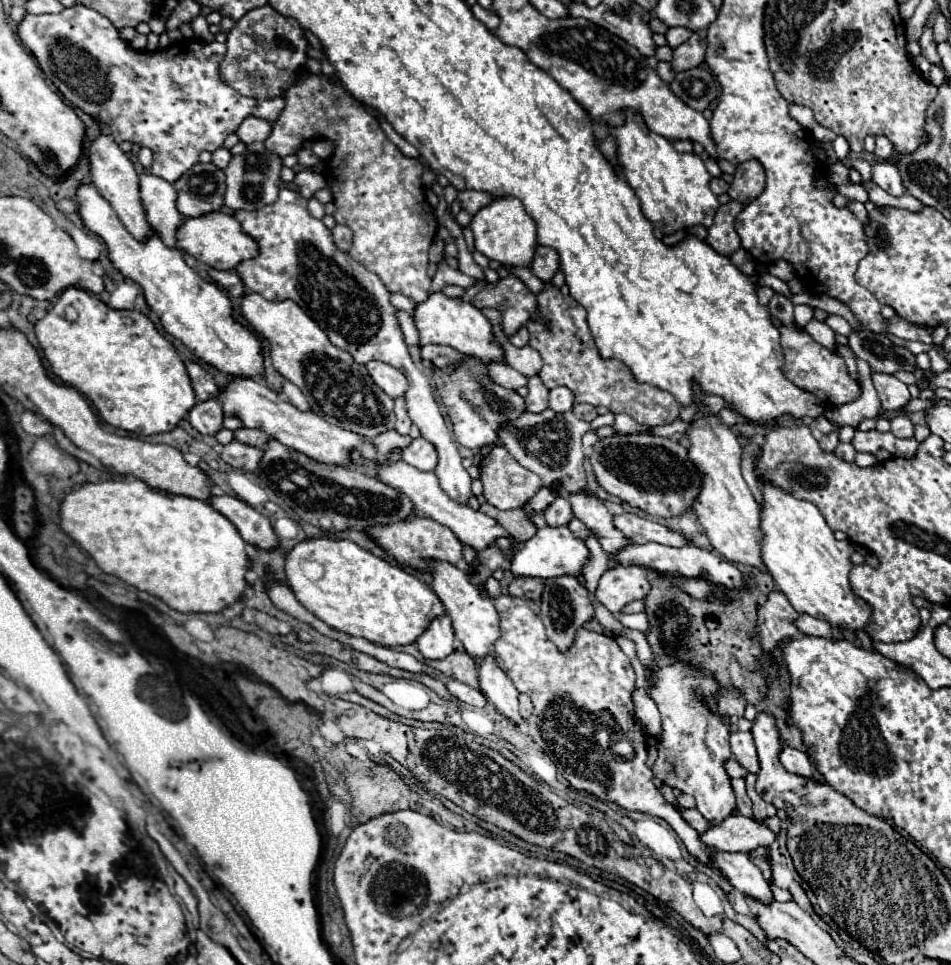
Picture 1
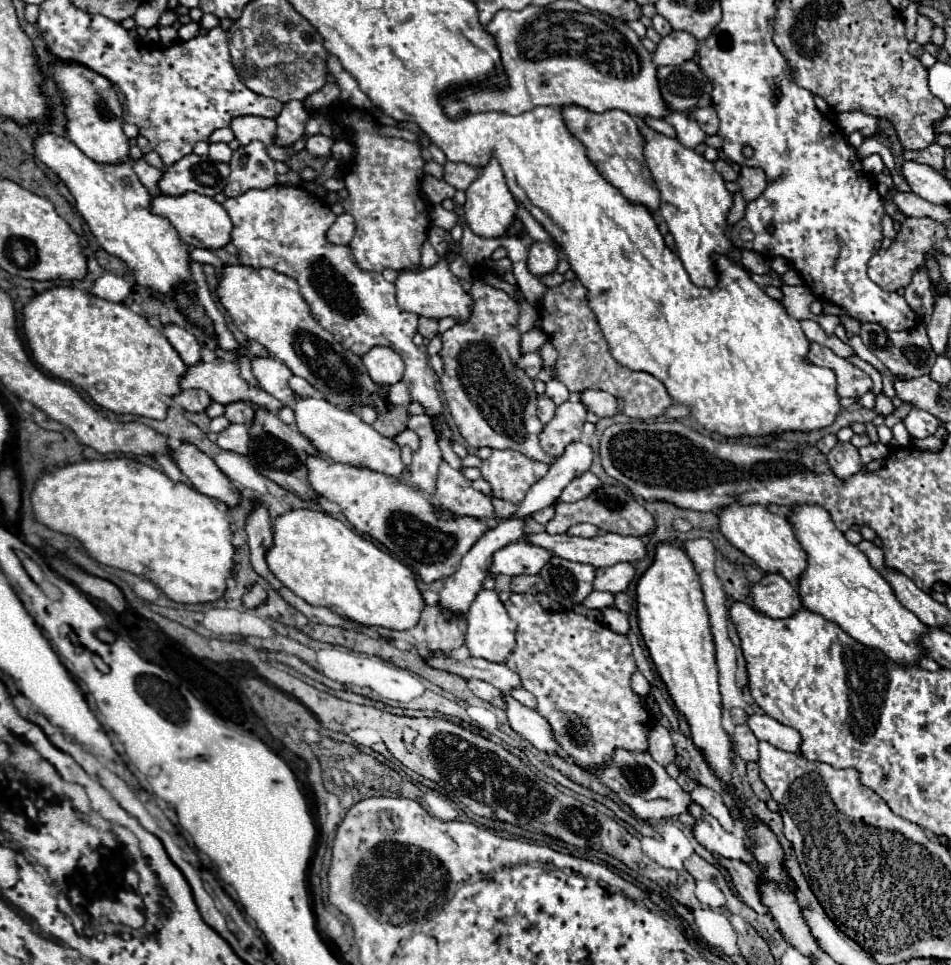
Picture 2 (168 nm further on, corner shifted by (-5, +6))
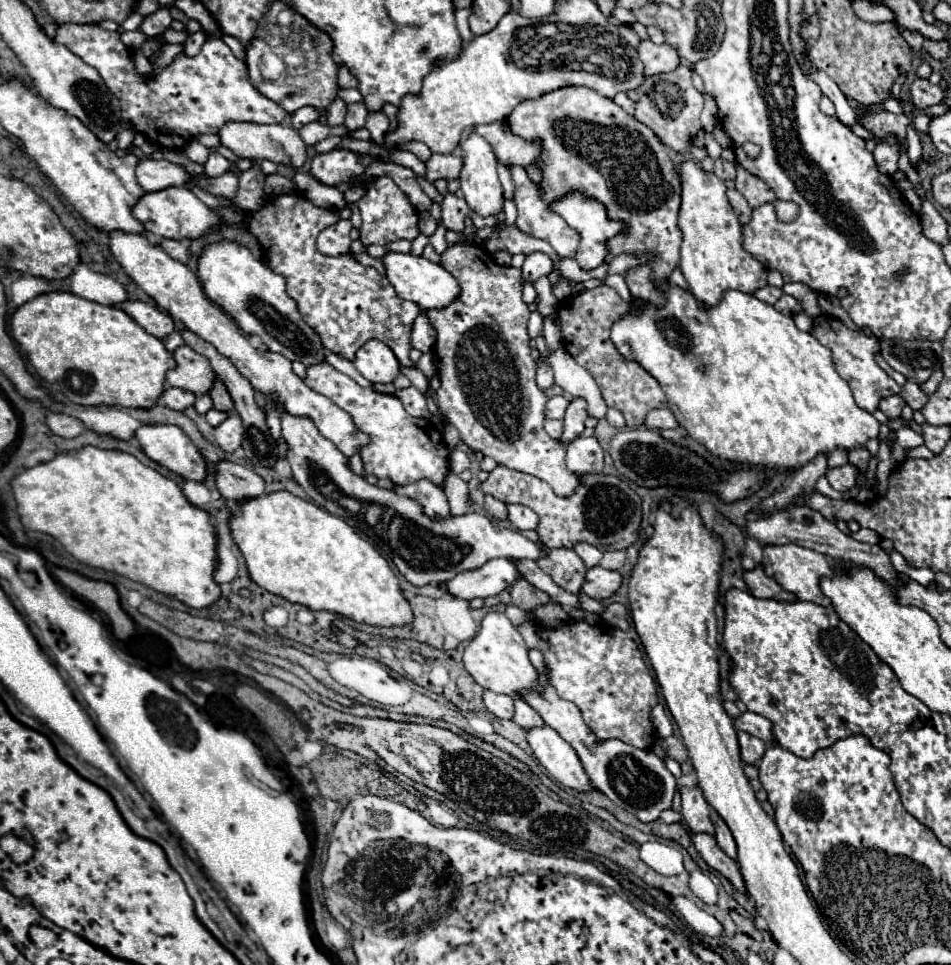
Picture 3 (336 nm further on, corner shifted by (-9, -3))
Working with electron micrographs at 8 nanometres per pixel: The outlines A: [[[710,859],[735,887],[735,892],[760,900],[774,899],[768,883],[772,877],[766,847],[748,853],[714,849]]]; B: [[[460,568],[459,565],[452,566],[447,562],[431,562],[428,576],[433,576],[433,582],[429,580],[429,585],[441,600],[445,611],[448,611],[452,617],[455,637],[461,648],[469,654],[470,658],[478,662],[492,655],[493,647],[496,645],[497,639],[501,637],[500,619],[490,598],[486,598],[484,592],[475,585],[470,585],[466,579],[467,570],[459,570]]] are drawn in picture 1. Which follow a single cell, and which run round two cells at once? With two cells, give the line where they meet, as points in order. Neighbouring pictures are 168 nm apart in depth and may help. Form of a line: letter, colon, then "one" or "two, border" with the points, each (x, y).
A: two, border (748, 852), (753, 863), (768, 881)
B: one

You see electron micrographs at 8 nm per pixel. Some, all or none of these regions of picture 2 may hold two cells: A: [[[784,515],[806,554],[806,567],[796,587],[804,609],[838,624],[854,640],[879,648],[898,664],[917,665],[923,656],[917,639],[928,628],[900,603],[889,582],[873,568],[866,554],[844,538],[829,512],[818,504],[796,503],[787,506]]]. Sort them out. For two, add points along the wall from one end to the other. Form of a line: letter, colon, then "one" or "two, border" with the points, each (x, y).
A: one

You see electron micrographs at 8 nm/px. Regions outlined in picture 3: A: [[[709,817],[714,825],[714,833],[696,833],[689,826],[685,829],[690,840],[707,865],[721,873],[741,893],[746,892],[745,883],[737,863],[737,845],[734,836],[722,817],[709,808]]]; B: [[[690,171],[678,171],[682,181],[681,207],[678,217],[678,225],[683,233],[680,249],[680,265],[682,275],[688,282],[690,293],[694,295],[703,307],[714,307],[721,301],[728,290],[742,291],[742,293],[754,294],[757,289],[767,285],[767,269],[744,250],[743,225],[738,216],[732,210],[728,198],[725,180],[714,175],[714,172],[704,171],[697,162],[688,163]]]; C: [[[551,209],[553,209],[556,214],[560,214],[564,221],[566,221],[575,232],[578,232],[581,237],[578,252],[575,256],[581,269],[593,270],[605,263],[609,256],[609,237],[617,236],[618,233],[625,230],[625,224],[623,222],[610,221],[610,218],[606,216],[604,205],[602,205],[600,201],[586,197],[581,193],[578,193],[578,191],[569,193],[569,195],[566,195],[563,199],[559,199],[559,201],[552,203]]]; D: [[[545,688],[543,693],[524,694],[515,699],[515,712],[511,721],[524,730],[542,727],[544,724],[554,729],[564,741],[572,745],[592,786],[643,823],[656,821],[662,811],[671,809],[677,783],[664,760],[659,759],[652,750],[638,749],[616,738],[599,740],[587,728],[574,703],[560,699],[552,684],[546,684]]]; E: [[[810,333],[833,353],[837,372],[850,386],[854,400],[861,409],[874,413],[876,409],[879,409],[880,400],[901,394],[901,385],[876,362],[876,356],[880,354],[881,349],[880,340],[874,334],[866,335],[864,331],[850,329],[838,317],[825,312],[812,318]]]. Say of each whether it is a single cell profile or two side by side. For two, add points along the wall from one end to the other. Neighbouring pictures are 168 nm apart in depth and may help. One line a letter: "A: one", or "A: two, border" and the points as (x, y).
A: two, border (713, 834), (716, 843), (730, 857), (736, 860)
B: one
C: one
D: two, border (521, 697), (533, 709), (545, 723)
E: one

